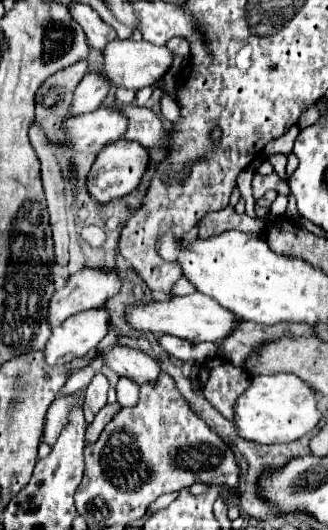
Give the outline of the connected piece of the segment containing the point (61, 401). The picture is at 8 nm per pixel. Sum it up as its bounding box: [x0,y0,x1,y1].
[42,393,82,445]

